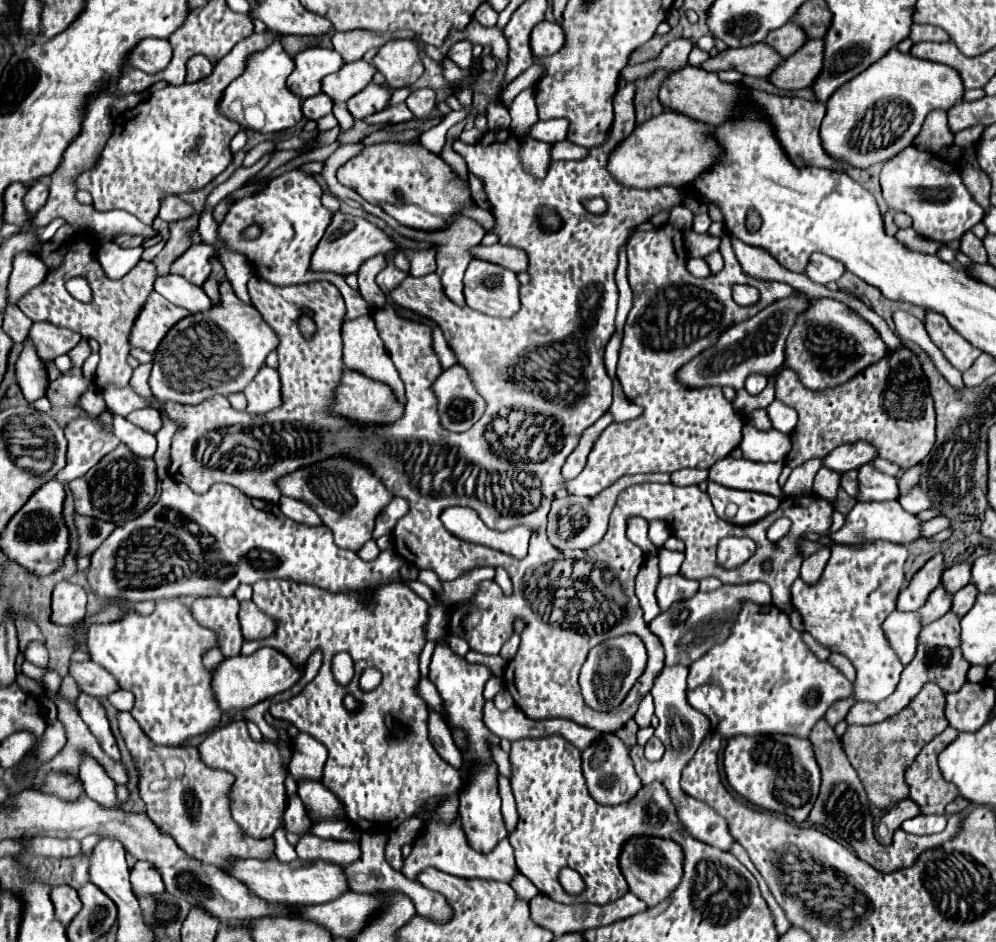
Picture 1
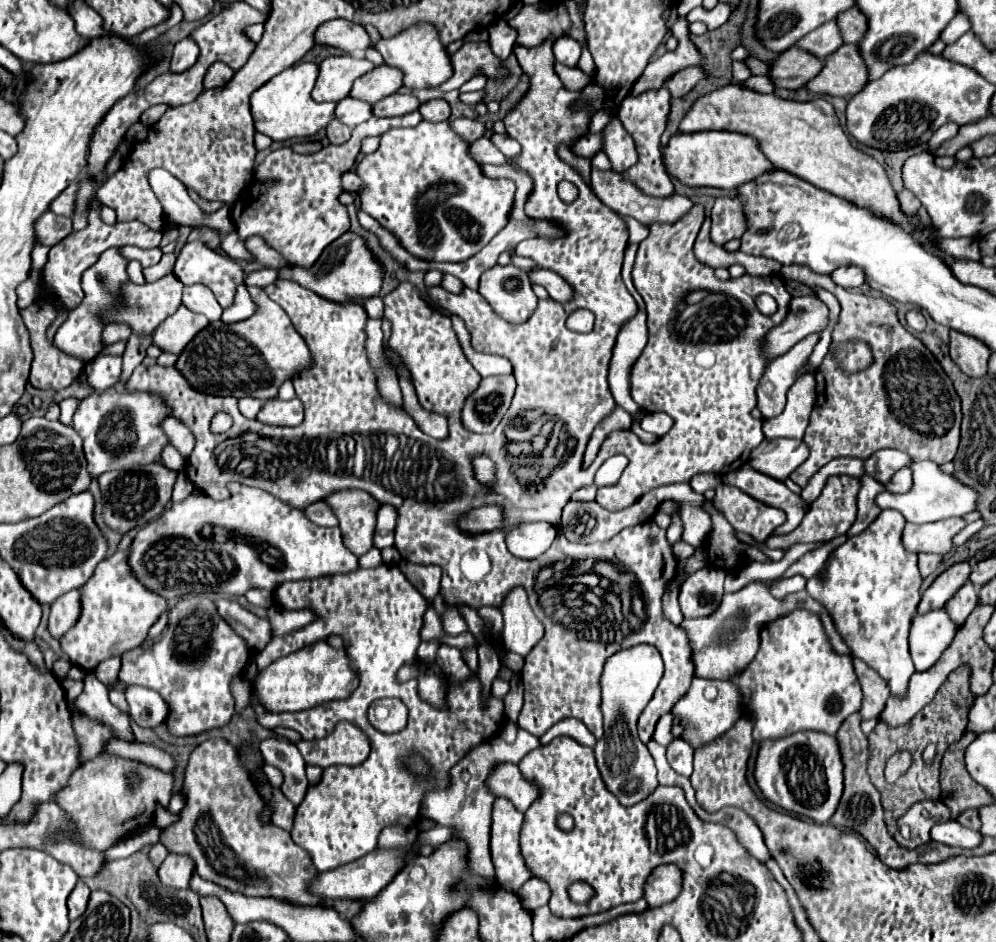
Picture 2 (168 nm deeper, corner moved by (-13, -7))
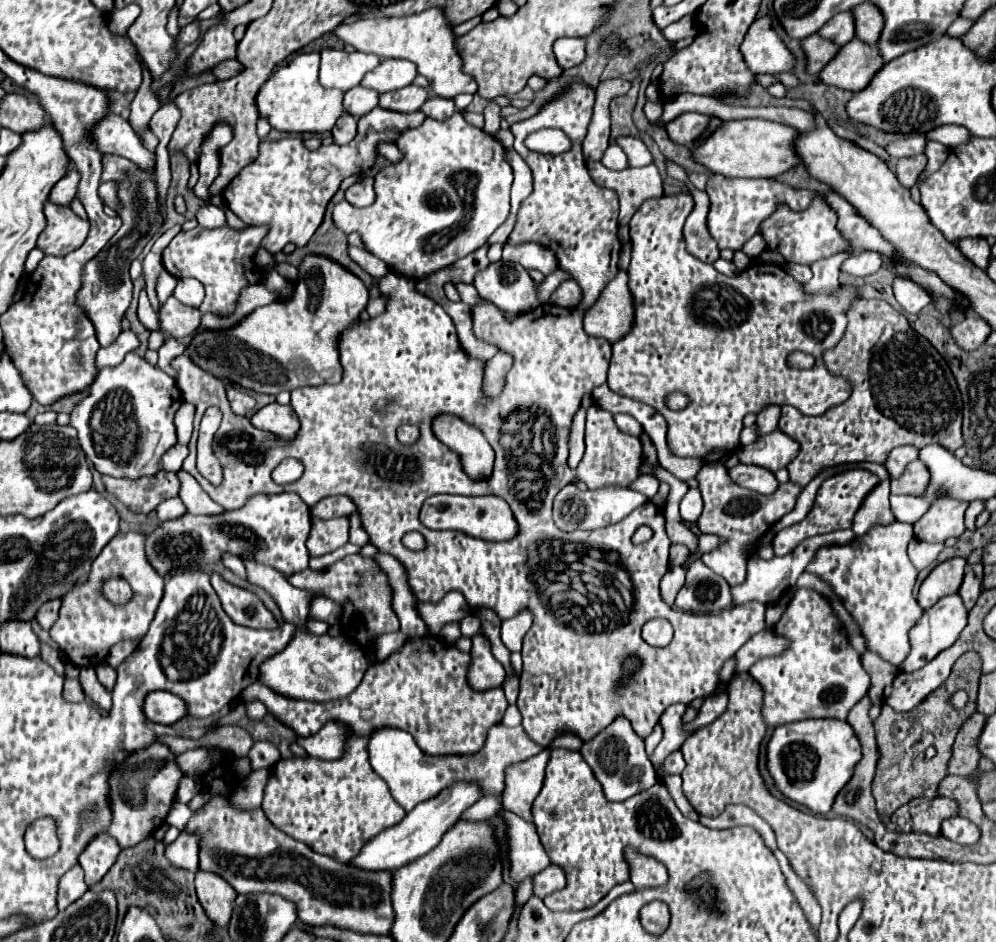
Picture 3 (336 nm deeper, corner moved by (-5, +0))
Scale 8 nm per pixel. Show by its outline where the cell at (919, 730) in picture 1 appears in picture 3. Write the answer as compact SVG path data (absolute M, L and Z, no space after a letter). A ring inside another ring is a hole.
M970 651L970 653L964 653L962 659L958 659L952 675L944 681L944 685L932 691L918 705L922 707L922 715L896 713L888 709L888 705L882 707L878 719L874 719L880 759L876 763L876 775L872 779L872 795L876 799L876 809L880 815L892 817L898 807L906 805L914 797L936 797L936 787L946 777L946 763L950 757L952 741L960 725L976 711L978 679L980 679L980 657L978 653ZM960 665L964 665L964 673ZM956 689L964 689L968 693L968 703L962 709L952 709L948 705L948 699ZM928 745L936 747L936 755L932 759L924 757L924 749Z

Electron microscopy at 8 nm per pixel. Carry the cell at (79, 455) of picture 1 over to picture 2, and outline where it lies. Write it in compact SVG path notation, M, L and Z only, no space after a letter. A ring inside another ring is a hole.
M118 382L104 392L92 392L80 400L72 426L84 440L84 454L92 478L98 478L108 470L128 470L140 464L160 462L160 452L170 442L160 424L168 416L170 408L158 394L128 390L124 382Z

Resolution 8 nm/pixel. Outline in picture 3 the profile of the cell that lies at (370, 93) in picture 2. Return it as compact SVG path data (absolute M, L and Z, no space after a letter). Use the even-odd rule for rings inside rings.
M382 59L376 69L364 75L360 85L376 93L386 93L410 85L416 75L416 67L406 59Z

